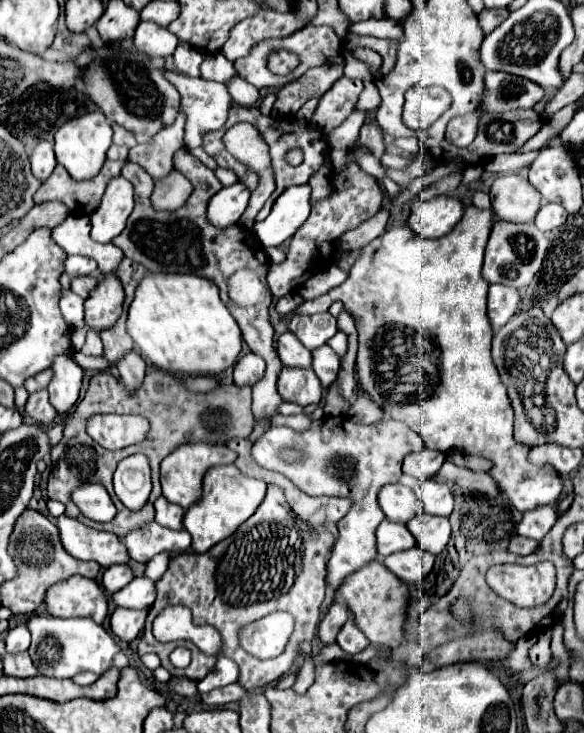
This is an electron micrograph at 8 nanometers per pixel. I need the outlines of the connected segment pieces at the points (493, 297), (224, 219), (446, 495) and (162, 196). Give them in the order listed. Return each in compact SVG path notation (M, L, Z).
M491 285L489 287L489 301L487 301L487 317L495 331L499 331L517 311L519 307L519 293L517 289L505 285Z
M241 183L223 187L221 191L217 191L211 197L211 201L207 205L207 219L215 227L235 225L239 221L239 217L243 215L249 197L251 197L251 193L247 193L247 189Z
M427 479L427 481L419 483L417 493L423 503L423 511L427 511L431 515L451 515L453 493L451 493L449 485L435 481L435 479Z
M173 169L167 177L163 177L163 181L155 181L151 205L159 211L175 211L187 203L191 191L191 181L177 169Z

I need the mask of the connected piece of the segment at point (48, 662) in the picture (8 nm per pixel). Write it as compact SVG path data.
M33 615L27 621L31 633L29 655L35 661L41 675L47 677L75 677L81 671L93 671L103 675L113 661L113 655L119 653L119 645L101 625L91 619L57 619L51 615Z

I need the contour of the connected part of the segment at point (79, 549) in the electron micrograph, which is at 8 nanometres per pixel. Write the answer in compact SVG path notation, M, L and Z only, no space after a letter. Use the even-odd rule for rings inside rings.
M61 515L57 519L61 529L61 541L67 553L81 561L97 561L101 567L111 567L115 563L129 563L131 557L127 547L115 533L105 533L91 529L77 519Z

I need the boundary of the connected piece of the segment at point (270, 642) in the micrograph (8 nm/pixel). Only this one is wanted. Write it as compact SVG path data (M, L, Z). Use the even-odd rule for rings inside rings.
M271 613L239 631L239 643L247 653L281 653L293 633L289 613Z

